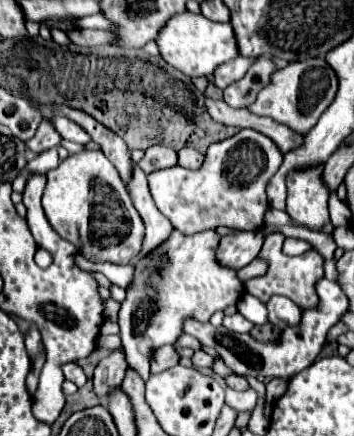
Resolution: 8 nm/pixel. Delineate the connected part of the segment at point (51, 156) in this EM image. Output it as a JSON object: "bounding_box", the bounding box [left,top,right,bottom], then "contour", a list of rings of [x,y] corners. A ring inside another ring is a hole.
{"bounding_box":[25,149,59,173],"contour":[[[49,149],[47,153],[41,153],[39,157],[31,159],[31,161],[25,165],[25,173],[47,173],[47,171],[53,169],[55,165],[59,165],[57,149]]]}

